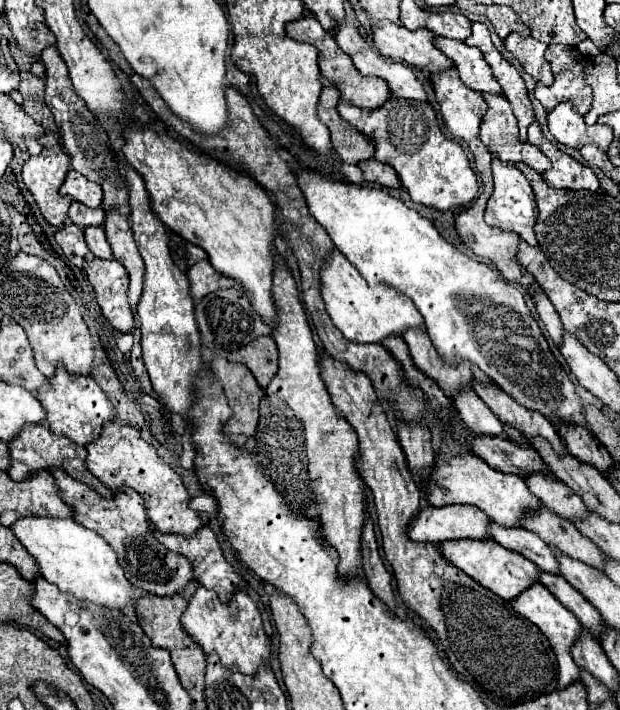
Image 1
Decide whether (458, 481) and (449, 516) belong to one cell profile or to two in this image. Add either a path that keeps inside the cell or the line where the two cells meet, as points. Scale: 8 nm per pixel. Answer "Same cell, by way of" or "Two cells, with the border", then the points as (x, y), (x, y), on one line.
Two cells, with the border (425, 504), (436, 507), (445, 507), (450, 505), (477, 507), (479, 508), (479, 510), (485, 512), (485, 514), (490, 518), (490, 521)

